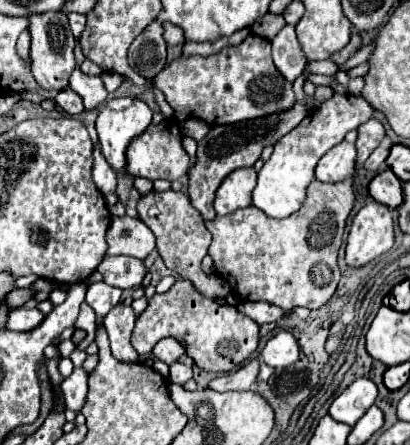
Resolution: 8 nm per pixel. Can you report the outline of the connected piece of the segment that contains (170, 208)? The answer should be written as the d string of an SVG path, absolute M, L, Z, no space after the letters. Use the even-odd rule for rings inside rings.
M168 190L168 192L154 192L154 194L148 194L148 196L142 196L142 200L138 202L138 212L140 212L140 220L146 222L146 226L150 226L150 230L154 232L156 248L158 248L160 256L164 258L164 264L170 270L174 270L182 278L190 280L204 298L224 300L228 294L232 294L230 286L222 278L206 276L200 268L202 258L208 254L210 232L206 230L202 216L190 204L190 200L184 192Z

